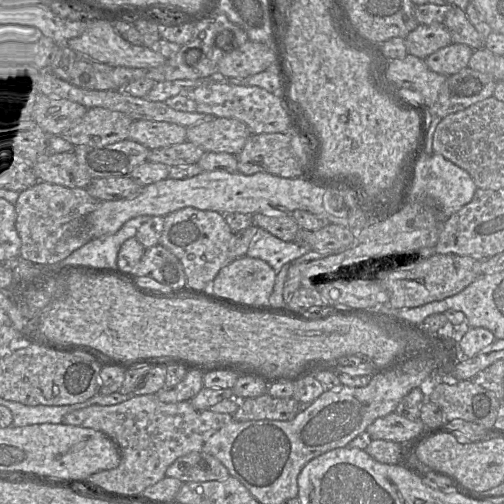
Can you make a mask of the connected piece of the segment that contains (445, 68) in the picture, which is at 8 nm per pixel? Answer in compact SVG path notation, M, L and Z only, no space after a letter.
M451 43L432 53L424 61L433 72L451 76L468 67L473 51L468 45Z

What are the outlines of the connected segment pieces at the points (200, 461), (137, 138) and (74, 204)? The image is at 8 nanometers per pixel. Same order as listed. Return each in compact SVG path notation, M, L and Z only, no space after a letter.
M191 452L176 459L166 470L166 476L186 483L223 481L230 474L215 457L203 452Z
M133 120L129 128L129 139L149 150L183 143L187 127L164 121Z
M43 181L13 194L9 210L13 227L21 239L19 256L38 264L55 264L85 245L89 238L85 218L99 204L86 188L68 188Z

